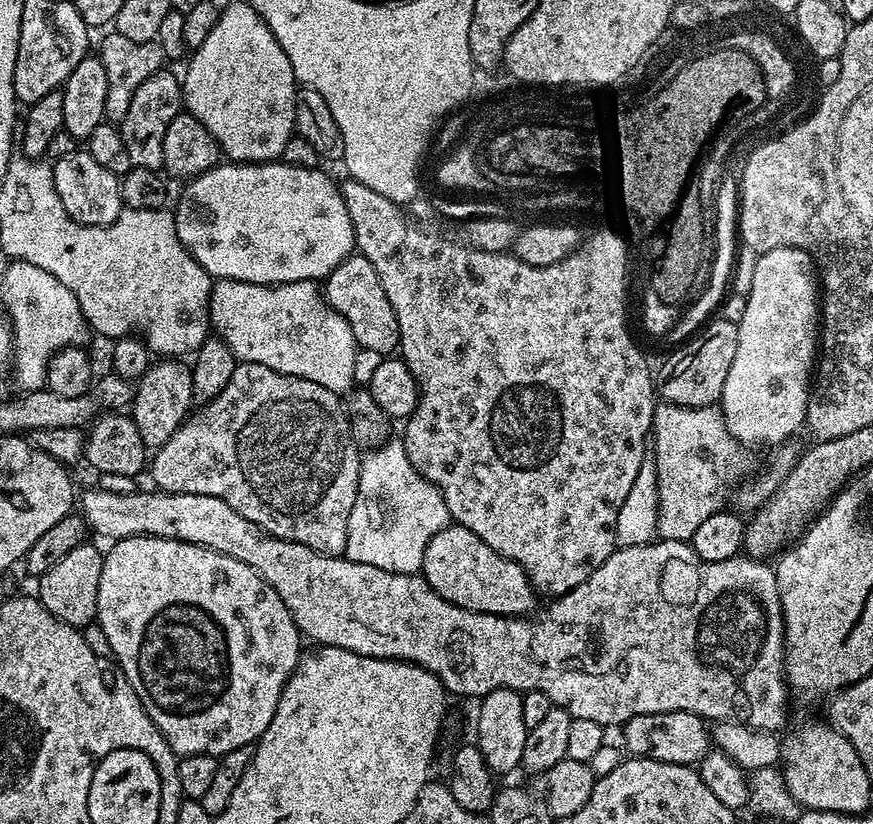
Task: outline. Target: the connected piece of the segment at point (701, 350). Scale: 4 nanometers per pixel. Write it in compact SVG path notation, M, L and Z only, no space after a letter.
M712 318L708 320L706 324L691 339L687 341L679 349L680 357L677 358L676 361L672 364L672 373L669 374L668 377L665 378L664 381L659 381L658 384L658 396L661 401L667 402L669 404L677 404L678 406L682 406L683 408L710 408L713 407L719 401L720 395L722 394L722 390L726 386L726 374L730 374L730 366L734 363L734 354L738 351L738 330L740 329L739 324L735 324L734 322L730 322L723 318Z

